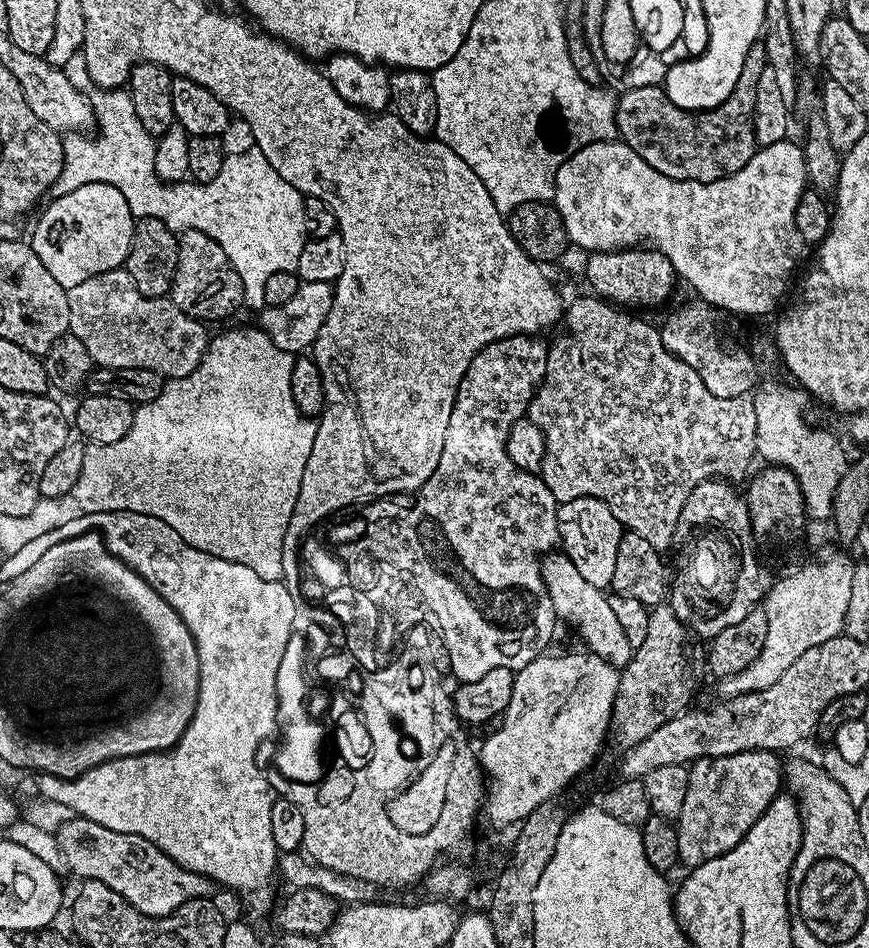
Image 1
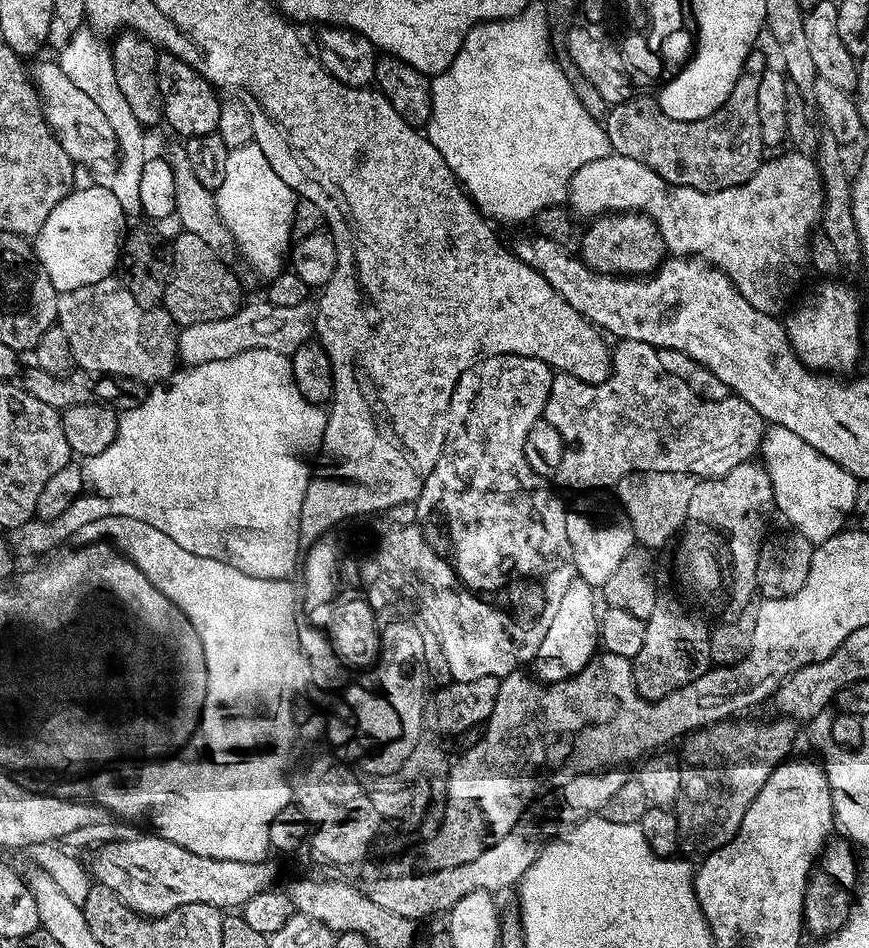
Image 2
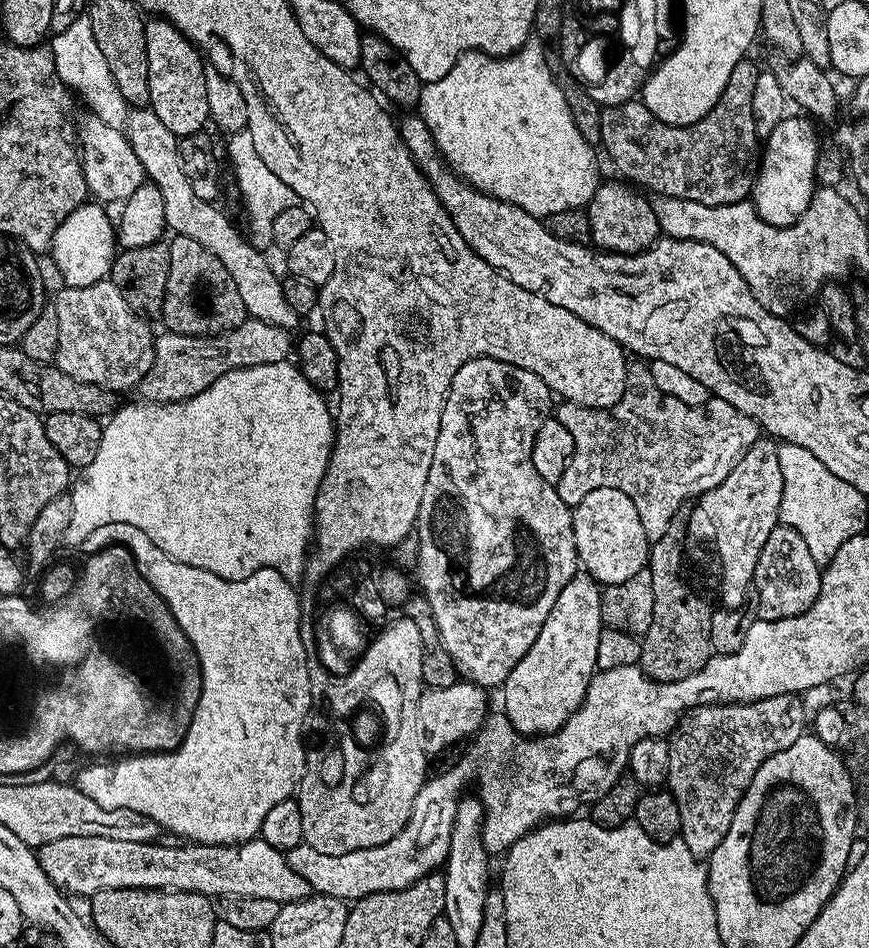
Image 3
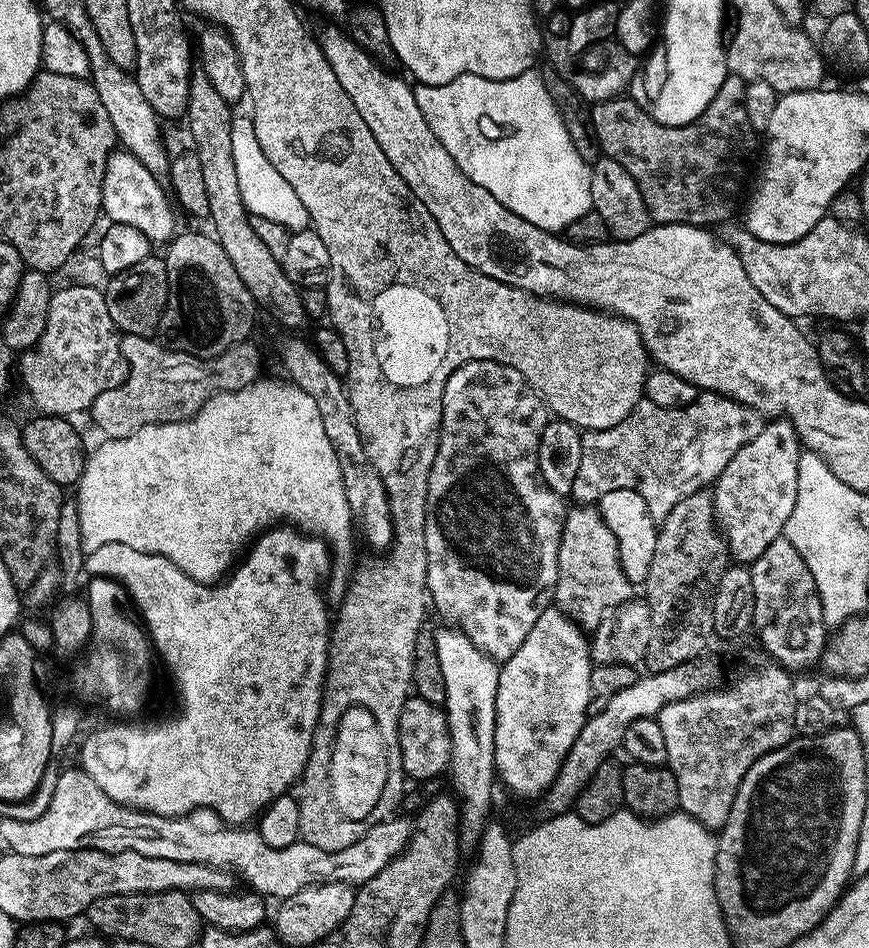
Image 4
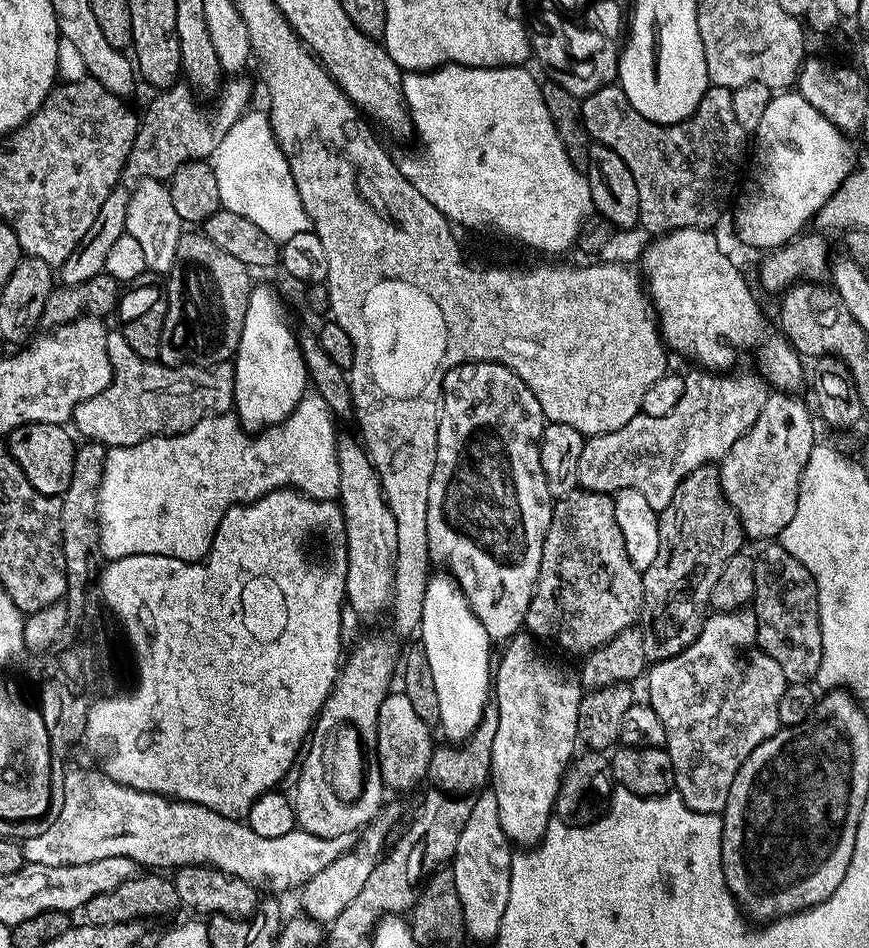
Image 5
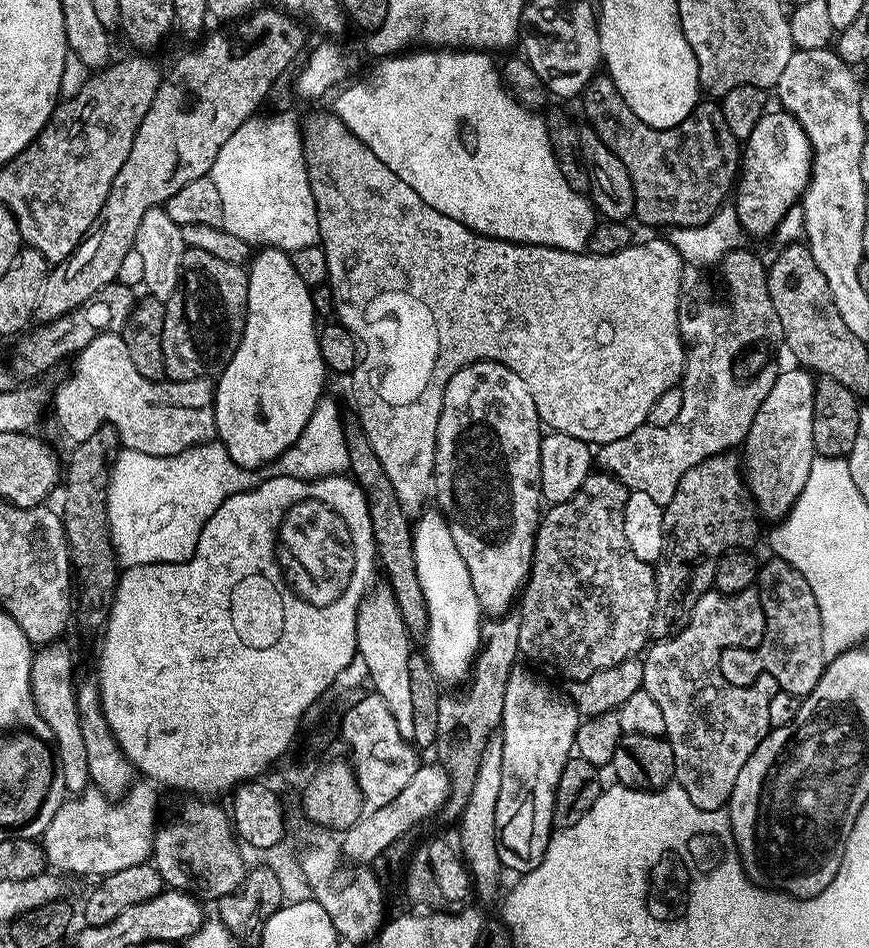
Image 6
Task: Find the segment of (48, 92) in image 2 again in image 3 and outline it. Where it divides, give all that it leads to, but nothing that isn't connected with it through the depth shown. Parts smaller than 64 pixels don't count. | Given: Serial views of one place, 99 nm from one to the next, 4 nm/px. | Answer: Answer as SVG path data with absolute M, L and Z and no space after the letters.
M88 114L85 117L85 120L78 124L78 155L88 191L100 202L105 202L104 200L126 202L130 194L134 194L134 190L138 190L138 186L146 182L142 162L138 154L134 154L123 131L107 125L97 116Z

